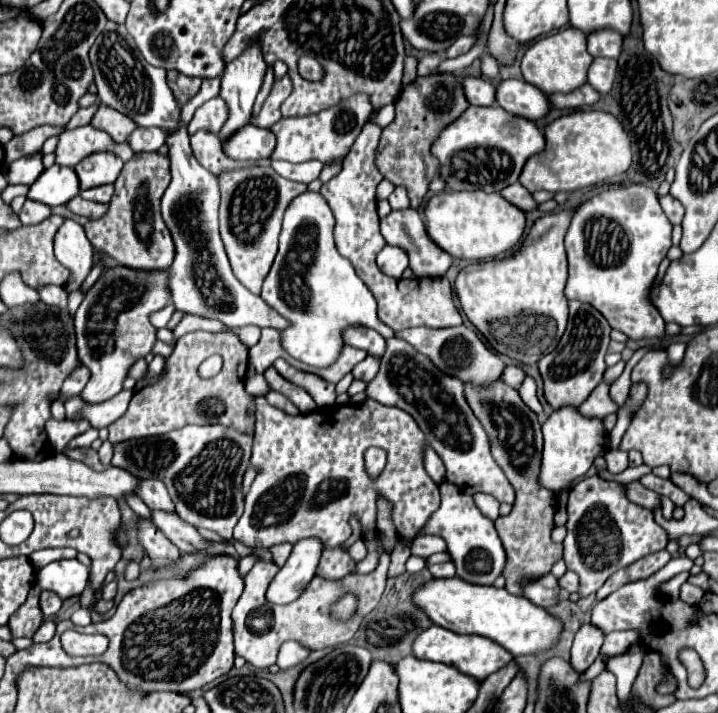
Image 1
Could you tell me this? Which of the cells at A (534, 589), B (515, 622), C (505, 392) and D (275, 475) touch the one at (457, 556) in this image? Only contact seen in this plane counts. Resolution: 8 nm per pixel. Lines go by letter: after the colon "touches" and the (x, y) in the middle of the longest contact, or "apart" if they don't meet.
A: apart
B: touches (472, 583)
C: touches (502, 546)
D: touches (431, 512)

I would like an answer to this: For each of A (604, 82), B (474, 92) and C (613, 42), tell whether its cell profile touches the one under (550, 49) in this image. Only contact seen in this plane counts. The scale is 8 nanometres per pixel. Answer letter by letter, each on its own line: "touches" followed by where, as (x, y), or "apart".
A: touches (588, 69)
B: apart
C: touches (586, 47)

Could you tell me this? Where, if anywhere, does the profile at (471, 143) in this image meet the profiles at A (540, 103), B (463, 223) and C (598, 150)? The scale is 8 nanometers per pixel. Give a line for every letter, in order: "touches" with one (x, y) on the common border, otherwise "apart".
A: touches (514, 114)
B: touches (473, 190)
C: touches (524, 165)

